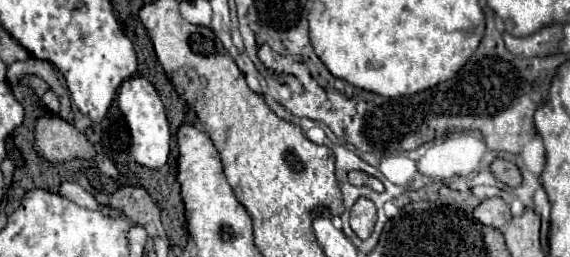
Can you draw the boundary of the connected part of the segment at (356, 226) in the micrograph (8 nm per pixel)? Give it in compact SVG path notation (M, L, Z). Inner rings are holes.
M360 198L350 212L350 226L354 230L354 234L362 240L366 240L376 224L376 208L374 204L370 204L370 200Z

